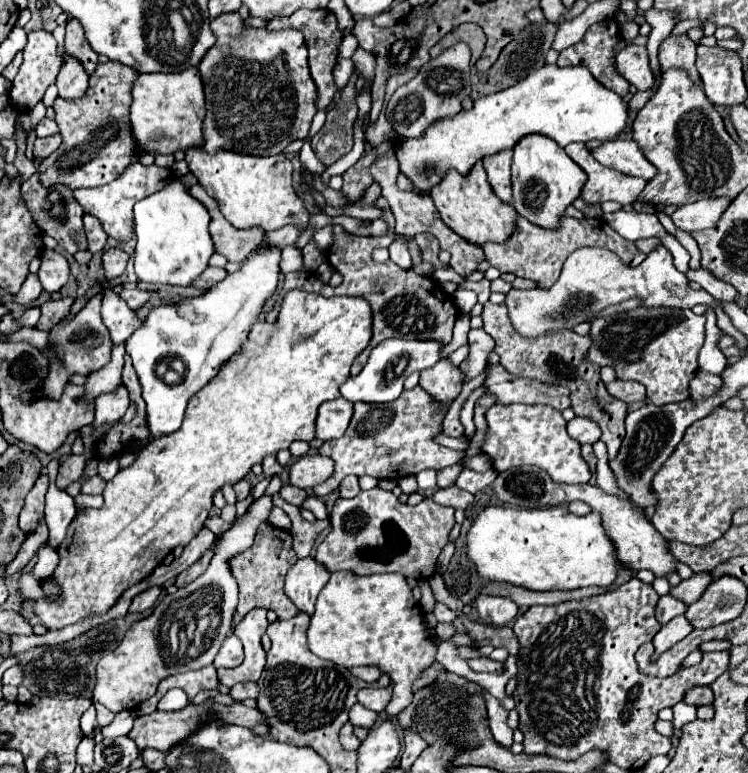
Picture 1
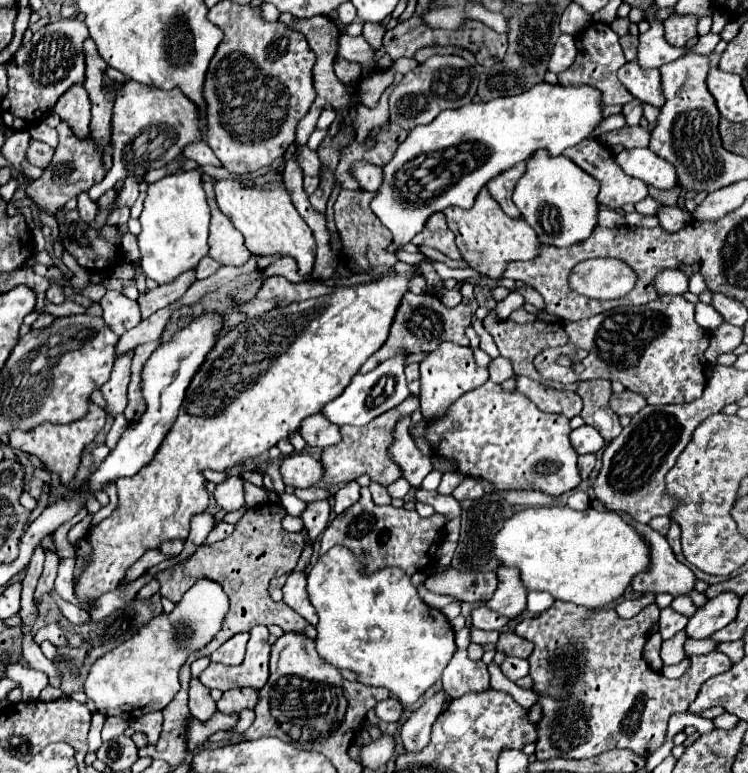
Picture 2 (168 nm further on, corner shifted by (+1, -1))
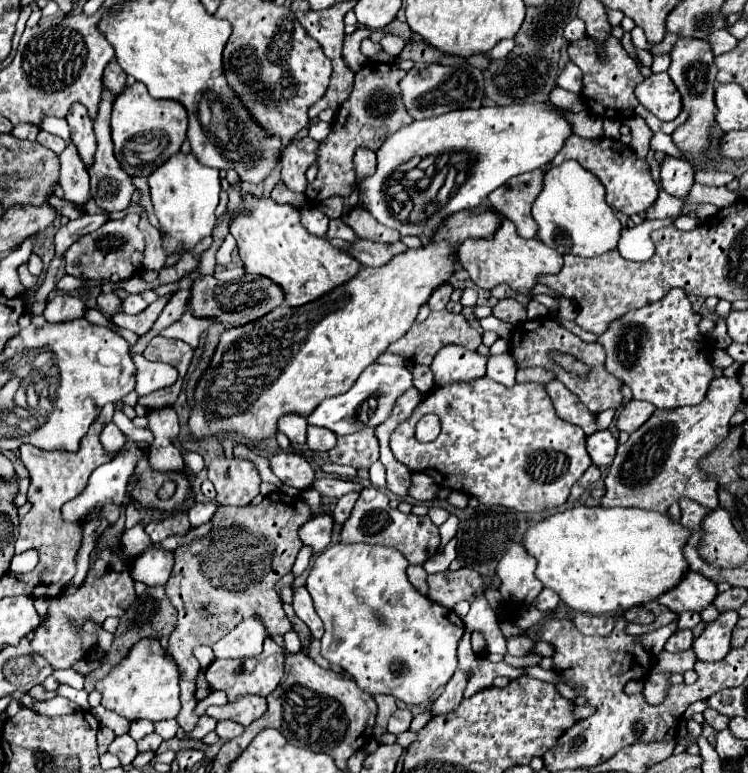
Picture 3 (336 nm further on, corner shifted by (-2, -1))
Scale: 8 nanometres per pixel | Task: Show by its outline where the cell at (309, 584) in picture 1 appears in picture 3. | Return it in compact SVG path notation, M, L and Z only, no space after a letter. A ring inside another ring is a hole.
M305 587L295 589L295 593L293 593L293 609L295 609L297 617L311 629L311 635L315 639L321 639L323 637L323 621L315 613L313 599L311 599L311 595L309 595L309 591Z

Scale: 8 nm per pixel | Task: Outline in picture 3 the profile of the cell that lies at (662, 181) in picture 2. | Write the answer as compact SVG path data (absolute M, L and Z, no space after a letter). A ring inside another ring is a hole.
M667 157L661 163L661 187L677 199L685 199L695 183L695 169L683 161Z

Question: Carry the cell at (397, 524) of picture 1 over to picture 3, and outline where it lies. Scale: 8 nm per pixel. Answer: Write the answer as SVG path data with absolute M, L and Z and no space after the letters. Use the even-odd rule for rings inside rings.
M365 487L359 493L359 499L353 507L351 517L343 523L341 529L341 541L343 543L371 543L371 545L389 545L399 549L405 559L411 565L423 565L427 559L431 559L437 553L439 547L439 529L431 523L431 519L425 517L417 517L413 513L405 515L397 509L389 507L389 499L383 491L375 489L375 487Z

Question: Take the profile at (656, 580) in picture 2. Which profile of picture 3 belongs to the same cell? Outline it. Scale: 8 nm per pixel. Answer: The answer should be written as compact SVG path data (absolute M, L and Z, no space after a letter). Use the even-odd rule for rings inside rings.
M689 571L683 581L663 593L657 601L665 607L669 607L673 613L683 613L683 611L697 611L701 613L705 607L713 605L717 597L717 585L711 579L705 579L703 575Z

